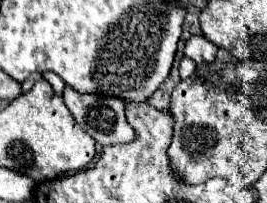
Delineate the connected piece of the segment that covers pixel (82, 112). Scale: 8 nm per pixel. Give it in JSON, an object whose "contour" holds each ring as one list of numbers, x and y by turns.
{"contour":[[65,87,63,99,77,125,97,143,113,145,135,139,135,131,125,119,127,101,121,97,79,93,73,87]]}

